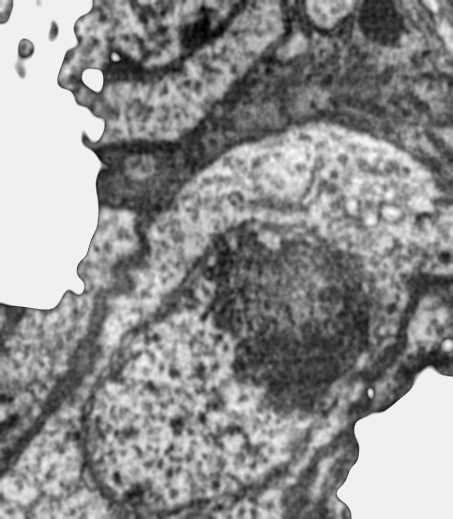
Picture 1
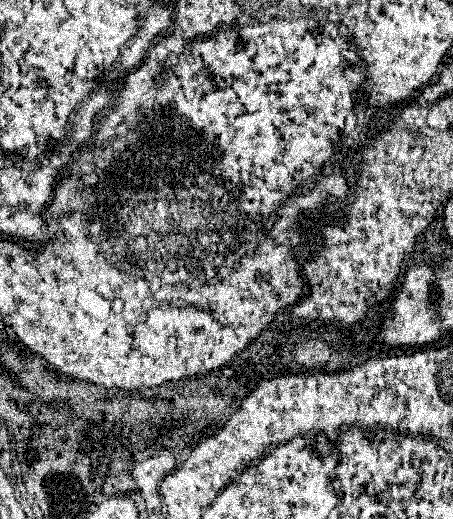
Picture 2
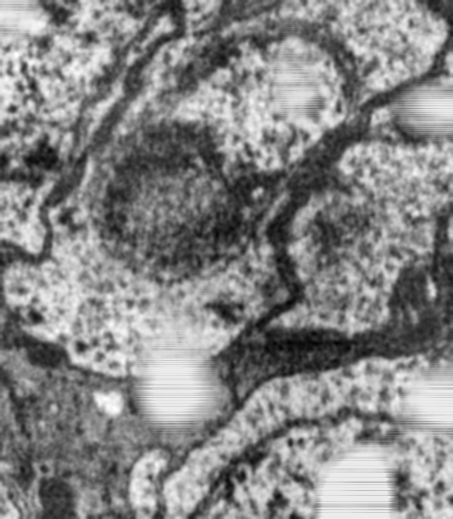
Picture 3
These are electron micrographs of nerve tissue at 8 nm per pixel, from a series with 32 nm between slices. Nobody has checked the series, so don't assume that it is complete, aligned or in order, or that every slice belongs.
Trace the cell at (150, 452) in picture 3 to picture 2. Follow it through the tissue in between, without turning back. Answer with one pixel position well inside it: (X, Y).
(148, 474)

